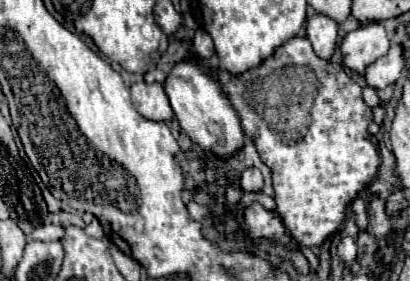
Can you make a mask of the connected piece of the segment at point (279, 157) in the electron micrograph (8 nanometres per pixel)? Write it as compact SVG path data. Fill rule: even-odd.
M293 37L285 41L267 61L265 75L273 67L283 67L289 63L327 67L327 103L319 105L319 139L311 139L311 125L307 135L295 145L285 145L279 135L275 135L263 119L255 121L255 131L245 131L261 157L261 161L273 171L273 189L277 213L285 229L305 247L321 247L321 243L339 229L345 219L347 207L359 195L359 191L371 183L379 169L379 153L375 143L369 141L369 123L373 119L371 109L363 103L361 87L343 71L341 65L323 61L315 55L307 37Z

